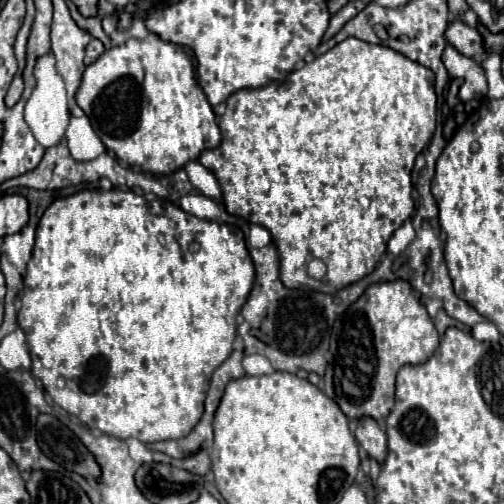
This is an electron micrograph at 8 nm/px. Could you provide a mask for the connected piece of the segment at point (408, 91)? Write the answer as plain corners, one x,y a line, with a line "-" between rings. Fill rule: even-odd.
347,38
335,48
331,48
327,54
315,58
313,62
305,64
303,68
291,72
283,82
271,82
261,88
247,88
239,90
229,96
227,110
218,120
221,128
221,144
213,150
203,150
199,156
199,162
211,170
221,186
225,208
229,214
241,216
251,224
259,224
271,232
273,244
279,250
281,258
281,280
287,284
287,288
307,286
317,292
335,294
339,288
353,284
361,280
363,276
371,274
381,258
381,254
387,250
387,240
397,230
399,224
411,218
411,212
415,210
413,202
413,182
411,182
411,170
415,164
415,156
427,146
431,140
437,125
437,96
433,88
433,72
413,60
407,60
407,56
395,52
393,48
387,48
383,44
369,44
359,38
-
319,258
327,264
327,276
323,280
313,280
307,274
307,264

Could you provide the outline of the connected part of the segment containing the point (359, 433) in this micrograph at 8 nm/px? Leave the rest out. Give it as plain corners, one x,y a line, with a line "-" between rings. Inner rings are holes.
369,416
359,418
355,438
371,458
375,458
377,462
385,460
385,456
387,456
387,434
375,418
369,418

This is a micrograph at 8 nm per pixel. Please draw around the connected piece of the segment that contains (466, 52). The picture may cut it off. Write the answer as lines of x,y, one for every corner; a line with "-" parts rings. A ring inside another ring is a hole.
459,20
449,22
449,26
445,30
445,38
451,46
455,46
467,58
481,62
487,56
485,48
483,48
481,34
475,28
469,28
467,24
463,24

